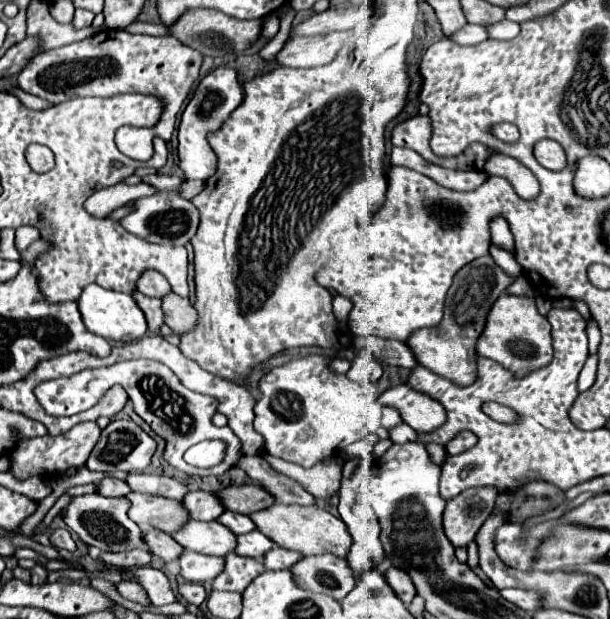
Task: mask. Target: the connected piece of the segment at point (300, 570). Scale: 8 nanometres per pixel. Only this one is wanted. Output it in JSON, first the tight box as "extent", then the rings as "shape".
{"extent":[290,553,356,599],"shape":[[[330,553],[302,557],[290,571],[298,587],[306,587],[306,591],[324,593],[334,599],[346,597],[356,583],[346,559],[338,559]]]}

